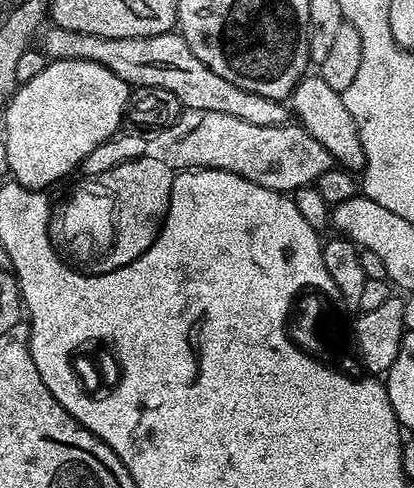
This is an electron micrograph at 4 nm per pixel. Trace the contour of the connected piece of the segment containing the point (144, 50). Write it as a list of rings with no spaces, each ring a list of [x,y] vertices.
[[[53,25],[46,28],[44,33],[43,52],[46,58],[54,61],[87,59],[99,63],[109,71],[115,71],[115,75],[119,75],[130,87],[146,85],[171,91],[181,100],[185,109],[223,111],[223,115],[235,115],[235,119],[243,119],[243,123],[255,123],[259,127],[284,125],[290,120],[290,110],[282,102],[267,99],[267,95],[255,95],[255,91],[243,91],[243,87],[235,87],[235,83],[227,83],[227,79],[215,75],[215,71],[211,71],[207,63],[195,59],[191,47],[187,47],[180,32],[170,31],[150,37],[107,39],[103,35],[67,31],[63,27]]]

